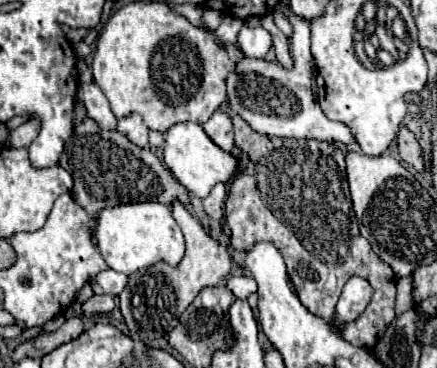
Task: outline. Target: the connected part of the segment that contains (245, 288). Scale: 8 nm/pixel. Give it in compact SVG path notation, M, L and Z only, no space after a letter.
M240 275L240 277L230 277L226 287L238 297L238 299L246 299L250 293L256 293L256 281L252 277Z

